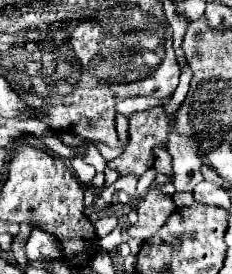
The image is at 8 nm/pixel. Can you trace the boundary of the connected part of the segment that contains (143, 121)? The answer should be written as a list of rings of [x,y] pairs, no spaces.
[[[155,106],[147,112],[137,112],[129,120],[131,142],[123,156],[109,162],[109,168],[117,168],[121,176],[135,174],[141,176],[153,166],[153,146],[167,142],[171,132],[169,118],[161,106]]]

